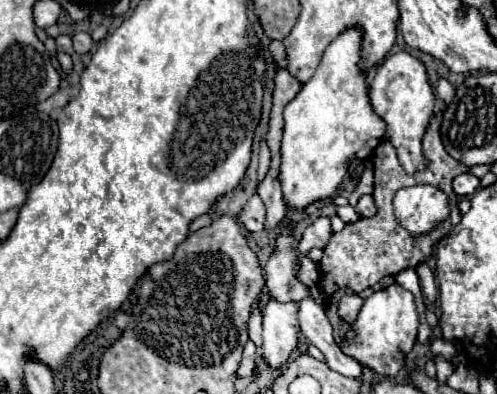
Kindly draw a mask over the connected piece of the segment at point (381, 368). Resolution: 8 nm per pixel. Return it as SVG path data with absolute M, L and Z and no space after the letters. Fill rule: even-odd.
M393 283L387 289L375 291L369 299L365 299L357 319L345 331L345 337L339 343L339 347L345 355L355 359L363 367L369 367L377 375L395 377L405 365L407 351L411 351L415 345L417 329L419 329L419 313L415 297L399 283Z

